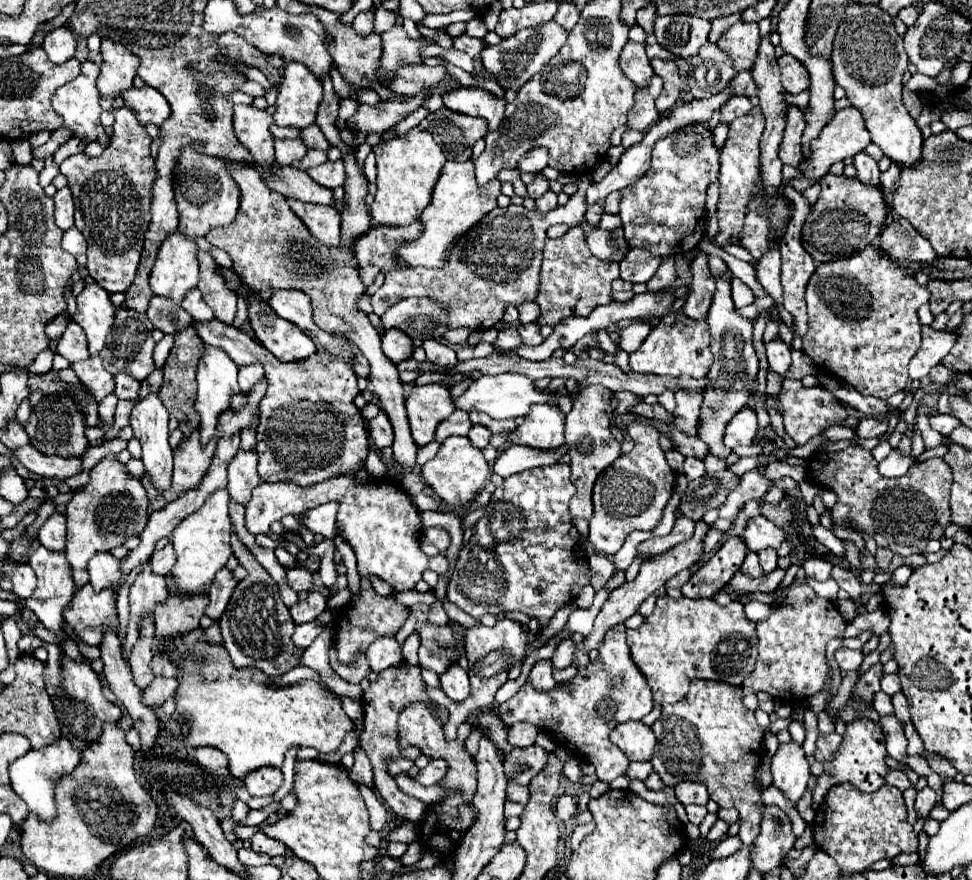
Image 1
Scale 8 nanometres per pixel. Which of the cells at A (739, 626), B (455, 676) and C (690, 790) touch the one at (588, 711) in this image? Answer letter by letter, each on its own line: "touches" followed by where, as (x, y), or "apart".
A: touches (639, 668)
B: apart
C: apart

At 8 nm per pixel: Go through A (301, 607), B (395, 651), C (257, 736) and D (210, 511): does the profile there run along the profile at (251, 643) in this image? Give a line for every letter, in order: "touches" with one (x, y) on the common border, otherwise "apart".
A: touches (291, 616)
B: apart
C: touches (244, 667)
D: touches (231, 543)

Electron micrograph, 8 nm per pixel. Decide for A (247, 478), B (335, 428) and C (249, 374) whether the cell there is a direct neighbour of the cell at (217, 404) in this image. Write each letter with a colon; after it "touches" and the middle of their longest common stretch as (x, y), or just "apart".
A: apart
B: touches (224, 351)
C: touches (237, 380)

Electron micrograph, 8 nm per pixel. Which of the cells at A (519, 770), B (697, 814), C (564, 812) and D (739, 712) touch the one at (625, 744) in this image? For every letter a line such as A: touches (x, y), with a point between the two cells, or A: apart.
A: apart
B: apart
C: apart
D: touches (655, 742)

